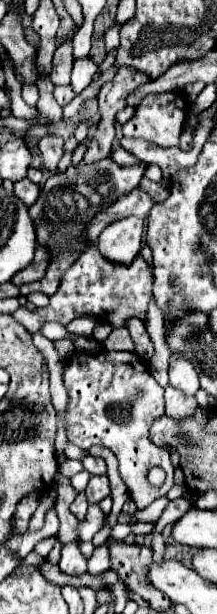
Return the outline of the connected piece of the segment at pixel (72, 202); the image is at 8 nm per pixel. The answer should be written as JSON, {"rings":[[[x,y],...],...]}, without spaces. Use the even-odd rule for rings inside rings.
{"rings":[[[104,158],[98,164],[86,166],[70,166],[64,174],[52,174],[46,184],[42,186],[42,192],[36,200],[34,206],[30,206],[30,216],[36,224],[36,236],[38,236],[38,244],[48,246],[52,260],[50,260],[50,268],[46,272],[46,276],[40,282],[30,282],[20,286],[22,292],[32,294],[32,292],[42,292],[46,296],[52,296],[58,286],[60,280],[64,276],[64,272],[76,262],[76,258],[80,256],[80,252],[70,252],[70,248],[80,240],[86,222],[100,210],[104,210],[106,206],[114,204],[120,196],[124,196],[126,192],[134,190],[142,176],[144,176],[146,166],[144,164],[134,164],[134,166],[118,166],[114,160]],[[74,180],[74,188],[68,186],[68,182]],[[66,182],[66,186],[64,186]]]}

